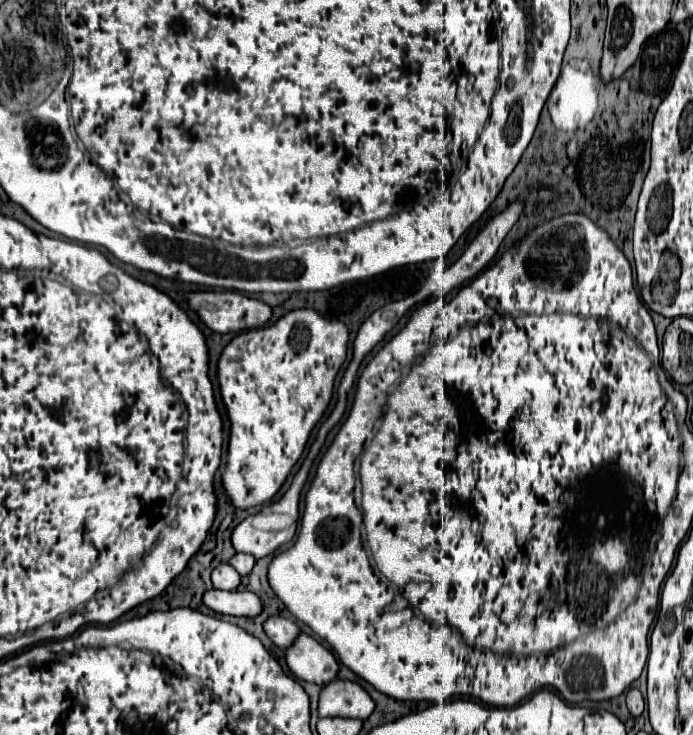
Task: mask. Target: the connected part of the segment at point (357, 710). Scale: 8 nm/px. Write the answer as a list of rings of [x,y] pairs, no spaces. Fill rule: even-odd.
[[[334,679],[320,691],[320,717],[352,717],[366,719],[374,711],[372,697],[362,685],[346,679]]]

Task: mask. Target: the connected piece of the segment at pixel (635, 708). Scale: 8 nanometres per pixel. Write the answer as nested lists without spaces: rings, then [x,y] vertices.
[[[636,687],[628,689],[628,693],[626,693],[626,705],[628,705],[628,709],[630,709],[630,713],[632,713],[634,717],[638,717],[638,715],[644,711],[642,693],[640,693]]]

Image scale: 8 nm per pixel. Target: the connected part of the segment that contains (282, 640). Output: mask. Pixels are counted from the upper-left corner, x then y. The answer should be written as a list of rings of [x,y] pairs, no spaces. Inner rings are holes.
[[[268,617],[264,621],[264,631],[266,635],[272,639],[274,645],[278,645],[280,649],[286,649],[300,633],[298,625],[292,623],[290,619],[284,619],[284,617]]]

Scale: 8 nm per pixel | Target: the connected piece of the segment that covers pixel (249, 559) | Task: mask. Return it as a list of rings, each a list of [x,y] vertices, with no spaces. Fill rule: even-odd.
[[[236,553],[236,555],[230,559],[230,565],[232,565],[240,575],[248,575],[248,573],[252,571],[254,563],[256,563],[256,559],[254,559],[252,555],[248,555],[248,553]]]

